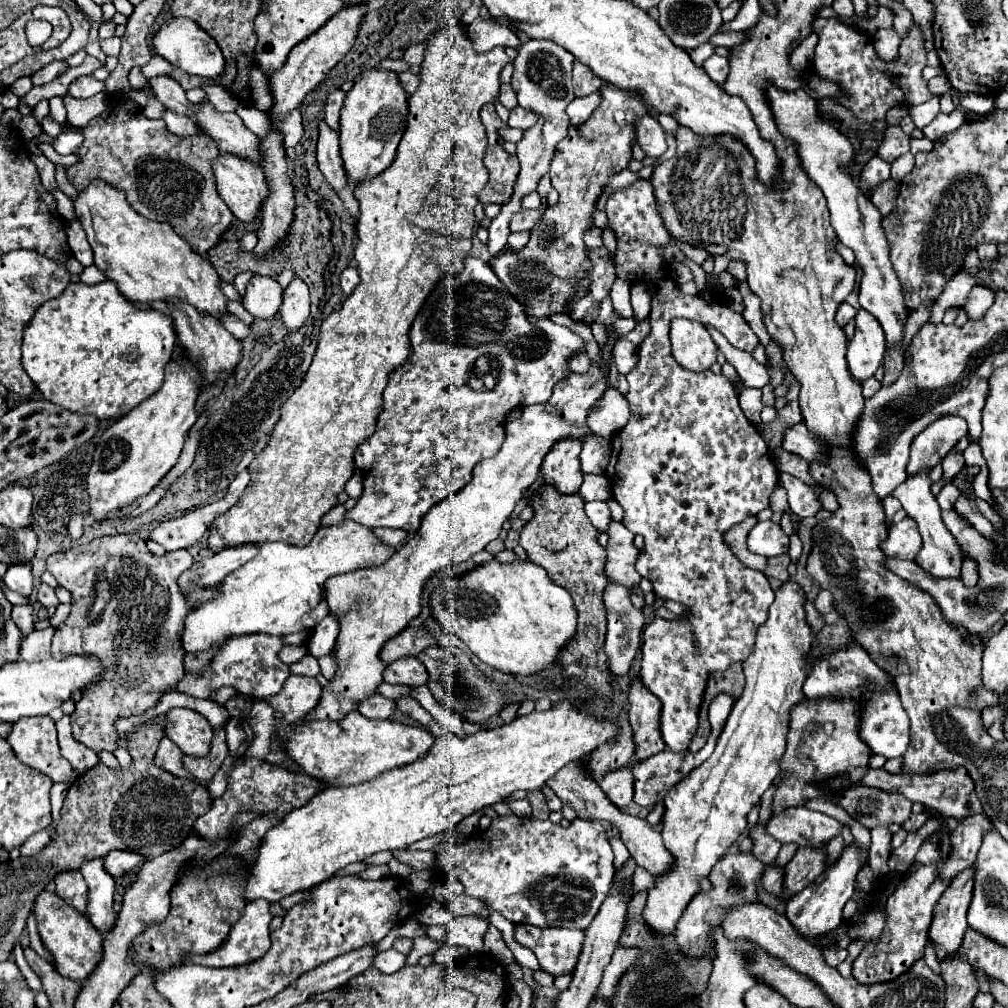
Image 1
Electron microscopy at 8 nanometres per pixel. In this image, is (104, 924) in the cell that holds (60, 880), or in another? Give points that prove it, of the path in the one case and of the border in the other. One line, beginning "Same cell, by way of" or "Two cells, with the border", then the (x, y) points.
Two cells, with the border (79, 870), (83, 874), (83, 877), (85, 878), (85, 881), (88, 885), (88, 907), (86, 910), (86, 916)

